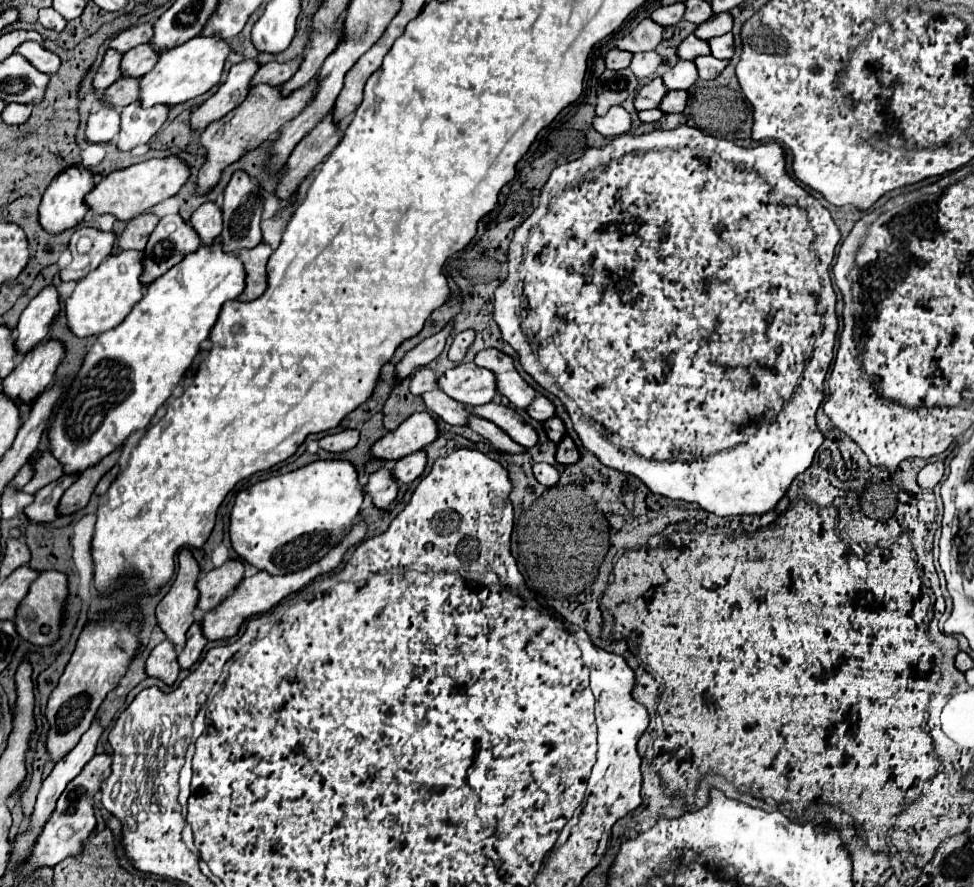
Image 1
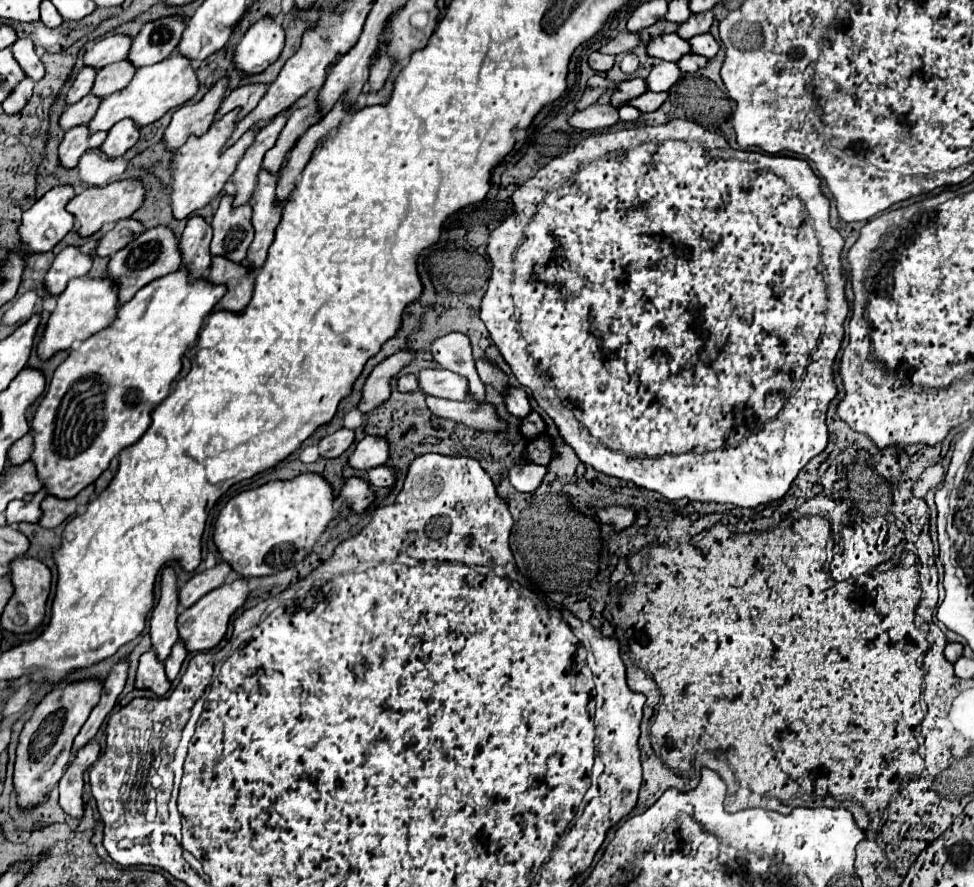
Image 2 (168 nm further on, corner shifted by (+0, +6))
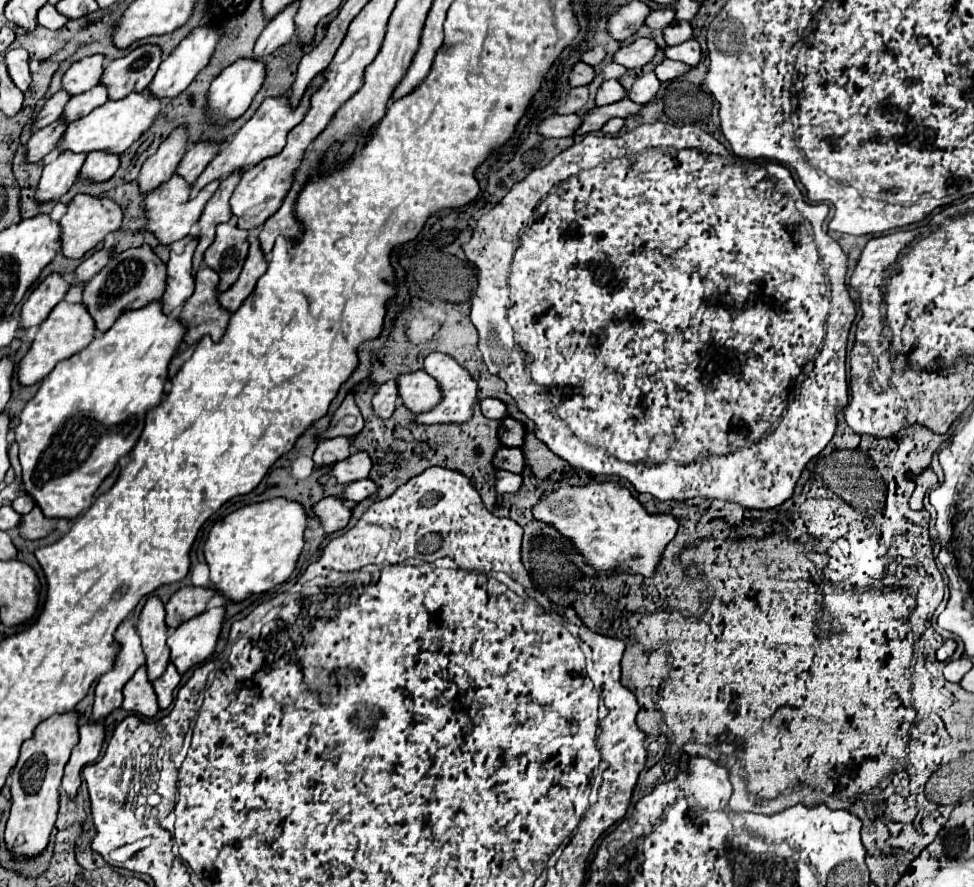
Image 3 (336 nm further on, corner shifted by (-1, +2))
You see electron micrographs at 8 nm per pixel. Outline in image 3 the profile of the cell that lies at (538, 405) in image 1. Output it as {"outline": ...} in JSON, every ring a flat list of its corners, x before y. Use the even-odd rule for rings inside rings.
{"outline":[[482,399,480,401,480,409,482,409,482,415,488,417,488,419,504,419,506,417,506,405,498,399]]}

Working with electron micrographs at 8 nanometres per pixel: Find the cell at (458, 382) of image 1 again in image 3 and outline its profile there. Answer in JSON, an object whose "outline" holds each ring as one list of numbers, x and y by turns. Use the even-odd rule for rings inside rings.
{"outline":[[424,371,400,375,396,383,402,405,412,413,430,411,430,407,434,407,434,403,438,403,440,399,438,383,434,383,434,379,430,379,430,375,426,375]]}

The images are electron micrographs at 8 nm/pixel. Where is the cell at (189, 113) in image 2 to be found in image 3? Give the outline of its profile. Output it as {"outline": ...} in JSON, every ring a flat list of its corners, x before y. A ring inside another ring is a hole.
{"outline":[[178,127,178,131,174,131,174,135,166,139,162,147,144,161,138,175,140,193,142,195,152,193,156,187,168,181,174,175,184,153,186,153,186,131]]}

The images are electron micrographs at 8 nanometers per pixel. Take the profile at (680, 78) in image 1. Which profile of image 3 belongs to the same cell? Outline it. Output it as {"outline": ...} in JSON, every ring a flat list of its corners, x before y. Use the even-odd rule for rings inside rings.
{"outline":[[644,73,642,77,638,77,634,83,632,83,632,87,630,87,630,91,628,91,628,97,634,101,634,103,648,103,654,95,656,95,656,91,658,91,658,87,660,87,660,81,656,79,656,75,654,73]]}

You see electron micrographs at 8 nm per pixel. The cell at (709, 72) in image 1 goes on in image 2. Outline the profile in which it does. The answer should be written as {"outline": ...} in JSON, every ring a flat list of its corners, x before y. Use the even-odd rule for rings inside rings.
{"outline":[[689,53,689,55,681,57,681,61,679,61,679,67,681,67,681,71,683,71,683,73,693,73,693,71,699,71,699,69,703,69,707,63,709,63,709,59,707,59,707,57]]}

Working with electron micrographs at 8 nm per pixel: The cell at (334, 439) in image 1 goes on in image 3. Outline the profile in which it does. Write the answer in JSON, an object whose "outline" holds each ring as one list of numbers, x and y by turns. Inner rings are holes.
{"outline":[[346,437,326,439,326,441,318,443,318,447,314,451,314,463,316,463,316,467,334,465,334,463,346,459,348,455,350,455,350,443]]}

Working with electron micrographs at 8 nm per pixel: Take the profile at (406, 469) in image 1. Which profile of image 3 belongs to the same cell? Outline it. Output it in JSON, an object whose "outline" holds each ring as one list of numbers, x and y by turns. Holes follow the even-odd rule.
{"outline":[[362,479,362,481,350,483,340,497,342,497,344,501,354,501,354,503,358,503,358,501,366,499,368,495,372,495,374,491,376,491,374,483,370,483,370,479]]}

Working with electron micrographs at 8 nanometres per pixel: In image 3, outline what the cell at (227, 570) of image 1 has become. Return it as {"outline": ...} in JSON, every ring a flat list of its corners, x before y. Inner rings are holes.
{"outline":[[182,587,178,589,170,601,164,605,166,609,166,625,170,629,176,629,184,621,200,615,206,611,208,599,214,595,212,589,204,587]]}

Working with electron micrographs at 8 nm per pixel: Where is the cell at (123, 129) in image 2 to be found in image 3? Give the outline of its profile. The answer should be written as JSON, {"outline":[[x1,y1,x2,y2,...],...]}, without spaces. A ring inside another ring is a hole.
{"outline":[[96,151,86,155,86,161,78,173,80,181,102,183,108,181,118,169,118,155,98,155]]}

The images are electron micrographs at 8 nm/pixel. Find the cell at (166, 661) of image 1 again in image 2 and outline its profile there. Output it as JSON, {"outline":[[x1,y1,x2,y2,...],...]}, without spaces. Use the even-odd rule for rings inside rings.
{"outline":[[153,649,143,653,139,659,135,687,149,687,159,697,163,697,171,689,171,683,165,675,165,665,163,665,163,661,159,661,159,657]]}

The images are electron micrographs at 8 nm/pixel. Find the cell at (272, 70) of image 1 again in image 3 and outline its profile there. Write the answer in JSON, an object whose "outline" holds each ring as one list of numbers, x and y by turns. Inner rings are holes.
{"outline":[[198,141,180,161,176,175,180,175,188,185,194,185,198,175,206,169,210,163,210,157,214,157,220,151,220,143,214,141]]}

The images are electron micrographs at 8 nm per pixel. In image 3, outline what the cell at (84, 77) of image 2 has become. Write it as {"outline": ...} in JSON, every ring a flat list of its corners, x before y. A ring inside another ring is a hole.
{"outline":[[64,91,54,93,54,95,44,103,44,107,40,109,40,113,32,119,30,129,36,131,36,129,42,129,42,127,58,121,60,115,62,115,62,107,66,105,66,101,68,101,68,95,66,95]]}

